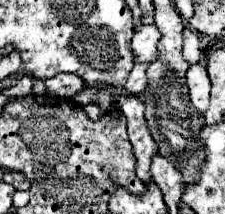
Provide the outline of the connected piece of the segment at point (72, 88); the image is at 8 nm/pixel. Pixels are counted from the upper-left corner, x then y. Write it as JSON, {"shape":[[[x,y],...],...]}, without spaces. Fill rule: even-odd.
{"shape":[[[57,74],[53,78],[47,78],[43,84],[53,96],[73,96],[85,86],[83,80],[75,74]]]}

